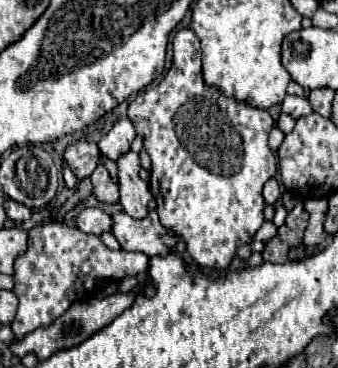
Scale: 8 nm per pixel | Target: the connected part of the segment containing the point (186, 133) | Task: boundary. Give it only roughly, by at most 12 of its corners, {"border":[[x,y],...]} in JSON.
{"border":[[172,39],[128,105],[162,225],[228,269],[276,175],[266,109],[204,85]]}

